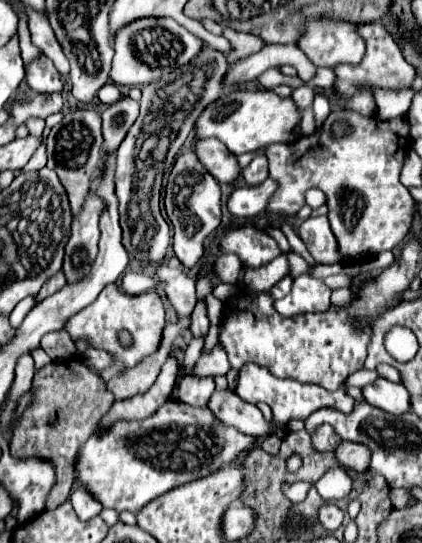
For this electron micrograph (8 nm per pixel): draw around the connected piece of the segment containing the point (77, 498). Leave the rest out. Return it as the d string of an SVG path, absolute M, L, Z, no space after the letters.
M85 487L73 489L69 501L73 503L73 509L81 521L87 521L87 519L99 515L99 511L101 511L101 503L95 497L89 497L89 491Z

